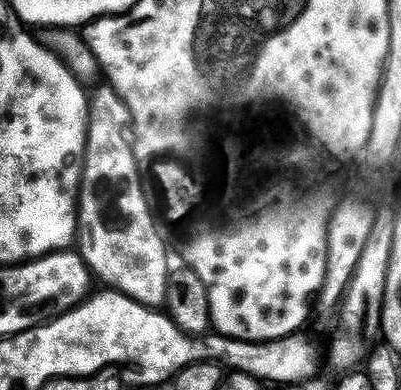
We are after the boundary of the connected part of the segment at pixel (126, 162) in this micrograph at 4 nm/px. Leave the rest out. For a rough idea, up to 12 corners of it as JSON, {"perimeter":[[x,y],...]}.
{"perimeter":[[90,95],[77,250],[104,287],[167,301],[130,110]]}

